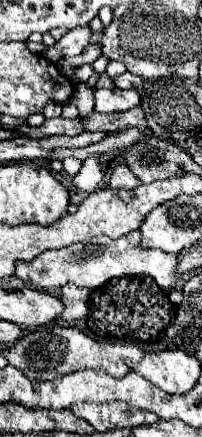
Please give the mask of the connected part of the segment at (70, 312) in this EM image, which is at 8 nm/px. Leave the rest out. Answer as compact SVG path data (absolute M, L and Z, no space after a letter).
M66 284L60 288L60 300L64 304L64 310L56 318L56 322L68 322L70 326L78 326L78 322L88 316L88 290L82 290L74 284Z

